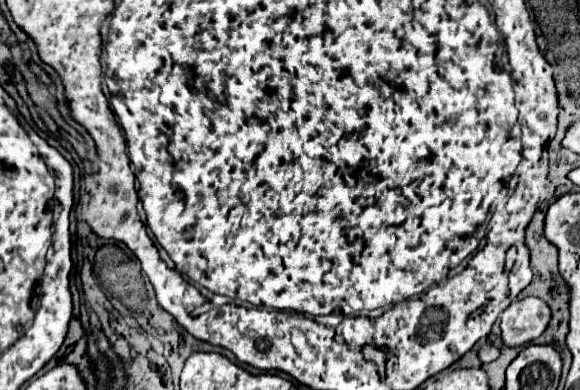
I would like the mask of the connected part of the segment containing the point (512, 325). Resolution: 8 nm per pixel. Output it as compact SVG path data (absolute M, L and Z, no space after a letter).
M524 298L514 300L500 316L502 342L508 348L524 346L538 338L550 322L550 308L544 300Z

